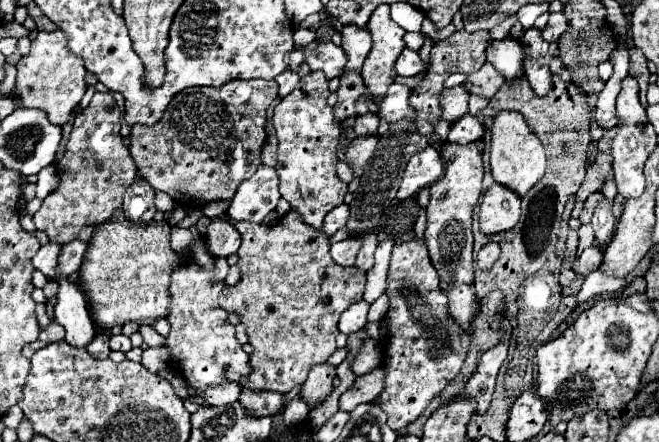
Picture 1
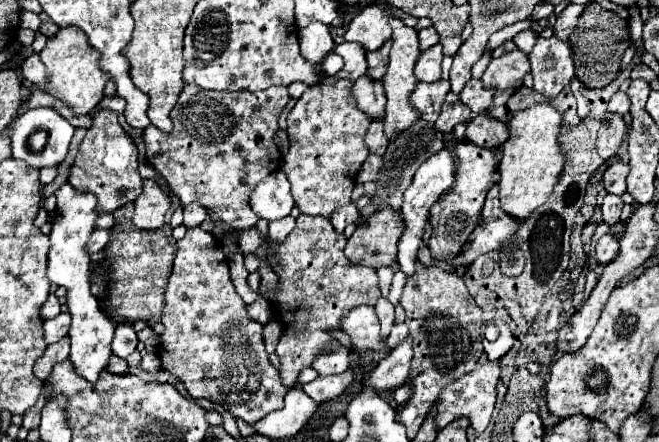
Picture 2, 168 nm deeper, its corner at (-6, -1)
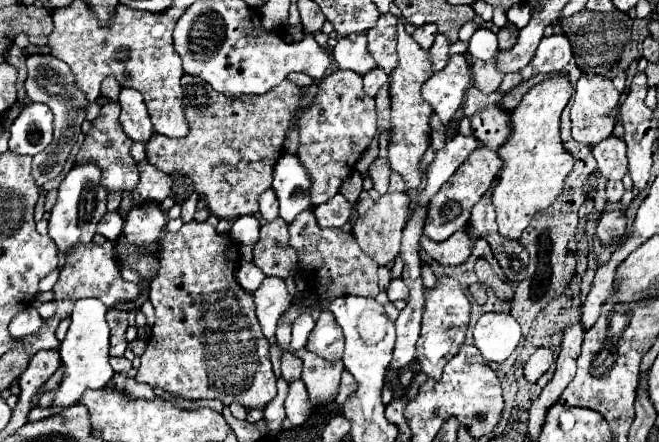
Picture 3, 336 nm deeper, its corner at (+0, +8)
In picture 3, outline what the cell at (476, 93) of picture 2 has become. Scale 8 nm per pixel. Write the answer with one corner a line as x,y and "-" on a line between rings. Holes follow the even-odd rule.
472,60
470,72
472,72
472,84
478,90
482,90
484,94
496,92
500,82
502,82
502,78
504,78
504,74
494,68
494,60
488,60
488,62

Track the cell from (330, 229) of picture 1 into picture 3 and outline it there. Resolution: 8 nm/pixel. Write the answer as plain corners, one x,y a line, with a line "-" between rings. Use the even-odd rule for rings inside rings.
332,196
330,200
326,200
324,204
318,204
314,208
316,220
322,228
340,228
346,224
346,220
350,218
352,212
352,204
342,196

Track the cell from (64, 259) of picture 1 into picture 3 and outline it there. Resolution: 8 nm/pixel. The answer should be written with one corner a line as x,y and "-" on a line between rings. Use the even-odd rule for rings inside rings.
108,212
106,216
102,216
102,220
98,222
98,234
106,236
108,240
116,240
120,236
120,232
124,230
124,220
118,212

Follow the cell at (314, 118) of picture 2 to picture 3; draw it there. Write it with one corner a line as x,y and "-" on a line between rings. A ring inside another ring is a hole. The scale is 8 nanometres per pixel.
336,70
318,84
312,104
304,106
298,114
298,160
310,174
310,200
314,206
326,202
340,192
342,182
354,172
354,164
376,136
376,110
374,98
362,90
362,76
350,70

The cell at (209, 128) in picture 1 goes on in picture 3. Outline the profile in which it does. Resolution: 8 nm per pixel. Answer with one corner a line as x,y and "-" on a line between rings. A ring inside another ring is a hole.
184,74
182,76
182,88
184,88
184,114
186,122
190,126
190,134
184,138
166,138
160,134
152,134
146,142
146,160
160,168
166,174
186,174
196,184
196,192
206,200
208,208
214,216
224,220
236,220
242,214
258,214
258,196
272,186
272,168
278,162
278,156
282,156
284,146
284,134
290,126
292,114
300,110
300,88
292,84
290,80
284,80
282,84
274,86
268,94
254,94
254,96
242,96
242,98
228,98
220,92
216,92
210,84
204,80

